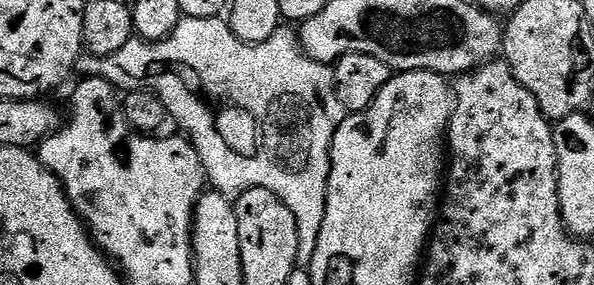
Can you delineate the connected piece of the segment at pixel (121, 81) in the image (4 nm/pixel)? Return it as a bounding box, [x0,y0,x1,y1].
[76,16,346,266]

